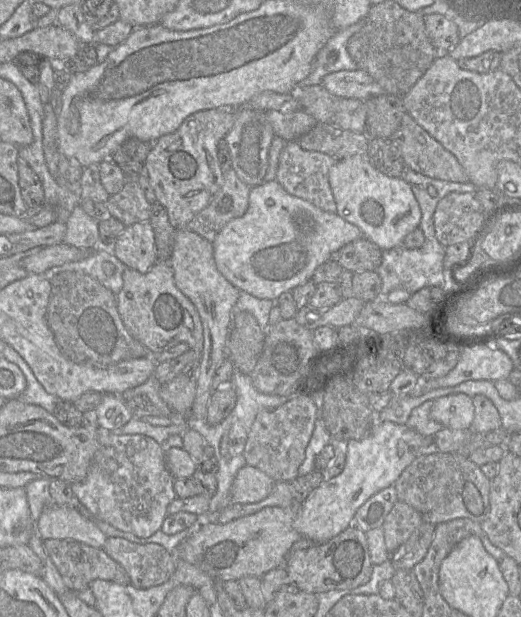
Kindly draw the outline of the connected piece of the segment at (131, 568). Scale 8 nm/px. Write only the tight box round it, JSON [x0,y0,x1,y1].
[102,537,175,589]

